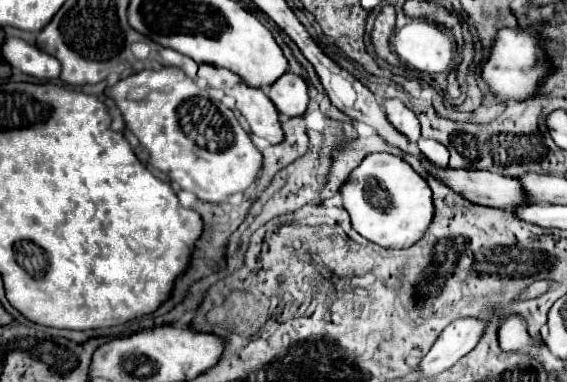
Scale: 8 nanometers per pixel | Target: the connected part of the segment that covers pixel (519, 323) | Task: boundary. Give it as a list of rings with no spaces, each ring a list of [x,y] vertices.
[[[510,315],[504,321],[498,339],[500,339],[500,345],[504,351],[526,351],[526,349],[530,349],[530,353],[534,353],[536,357],[540,355],[540,345],[536,341],[530,341],[526,327],[524,327],[524,321],[520,317]]]

